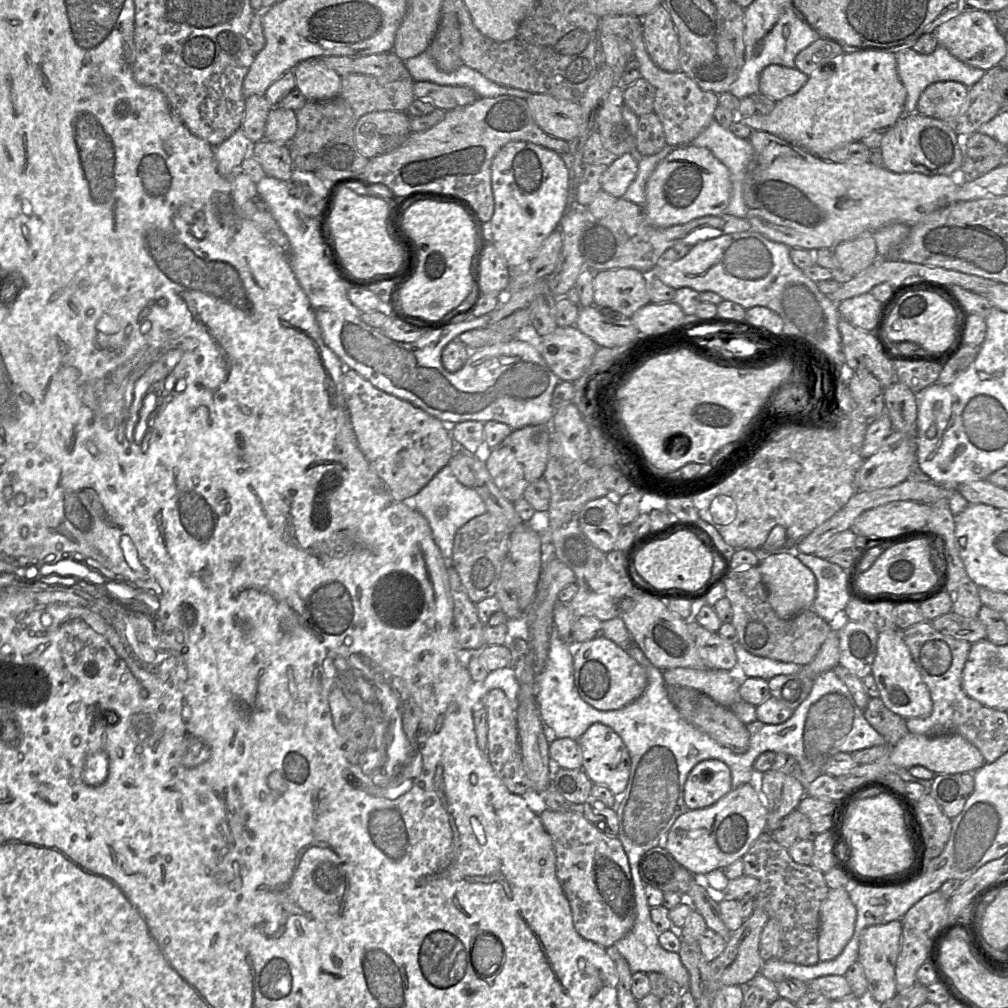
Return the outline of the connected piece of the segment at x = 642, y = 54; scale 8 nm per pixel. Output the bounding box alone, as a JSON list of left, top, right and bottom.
[633,31,718,146]

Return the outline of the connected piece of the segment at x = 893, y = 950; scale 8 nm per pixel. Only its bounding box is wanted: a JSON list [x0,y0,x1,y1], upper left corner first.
[857,920,901,1003]

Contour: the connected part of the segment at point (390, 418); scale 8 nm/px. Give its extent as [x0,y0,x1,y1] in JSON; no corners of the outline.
[343,369,458,502]

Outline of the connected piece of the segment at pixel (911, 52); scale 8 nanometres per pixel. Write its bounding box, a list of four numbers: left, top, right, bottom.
[895,45,986,114]

